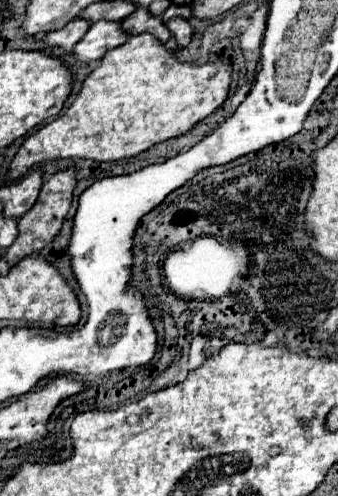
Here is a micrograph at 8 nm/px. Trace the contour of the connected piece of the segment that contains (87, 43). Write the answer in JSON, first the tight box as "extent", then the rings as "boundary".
{"extent":[73,20,127,64],"boundary":[[[99,20],[99,22],[91,24],[87,34],[75,44],[73,56],[75,56],[75,60],[79,60],[83,64],[93,64],[99,58],[103,58],[105,52],[123,44],[125,40],[127,40],[127,36],[123,34],[119,22]]]}

